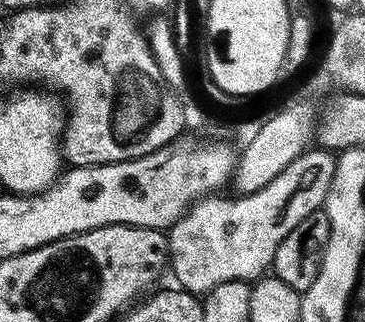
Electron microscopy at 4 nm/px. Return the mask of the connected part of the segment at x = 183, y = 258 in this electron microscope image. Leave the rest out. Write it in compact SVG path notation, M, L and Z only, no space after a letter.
M319 147L305 150L303 155L290 166L283 168L266 185L252 194L233 197L223 201L220 195L209 195L197 202L191 213L185 214L167 230L170 273L177 277L179 288L185 293L203 295L220 283L247 281L249 283L265 276L271 270L274 251L278 245L304 219L317 212L328 197L330 183L336 170L336 157L333 152Z

